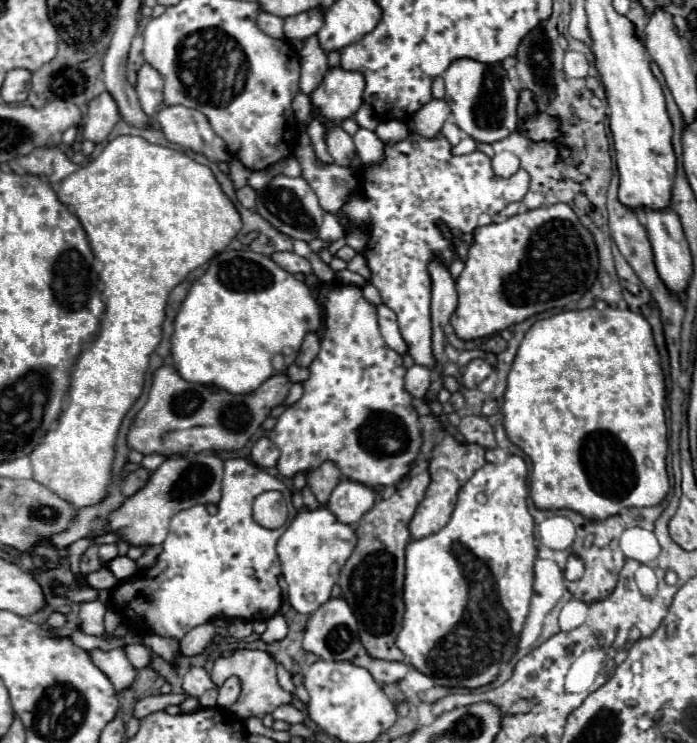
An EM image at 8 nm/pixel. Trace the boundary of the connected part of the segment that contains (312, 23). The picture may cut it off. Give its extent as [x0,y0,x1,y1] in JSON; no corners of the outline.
[285,9,323,39]

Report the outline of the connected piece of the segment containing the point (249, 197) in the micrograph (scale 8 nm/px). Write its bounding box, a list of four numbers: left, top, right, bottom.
[237,185,257,209]

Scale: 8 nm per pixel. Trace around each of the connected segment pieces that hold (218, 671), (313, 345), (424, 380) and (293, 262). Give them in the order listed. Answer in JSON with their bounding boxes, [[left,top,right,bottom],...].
[[211,649,291,721],[297,333,319,367],[405,365,431,399],[271,253,311,275]]

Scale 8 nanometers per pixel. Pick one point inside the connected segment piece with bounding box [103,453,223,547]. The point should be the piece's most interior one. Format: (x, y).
(178, 483)

